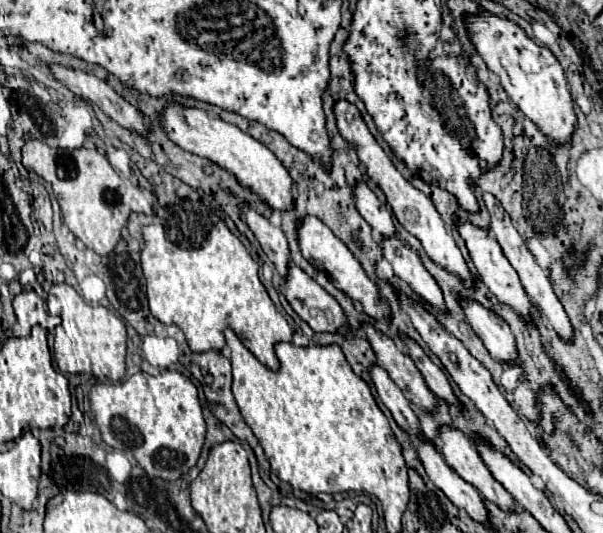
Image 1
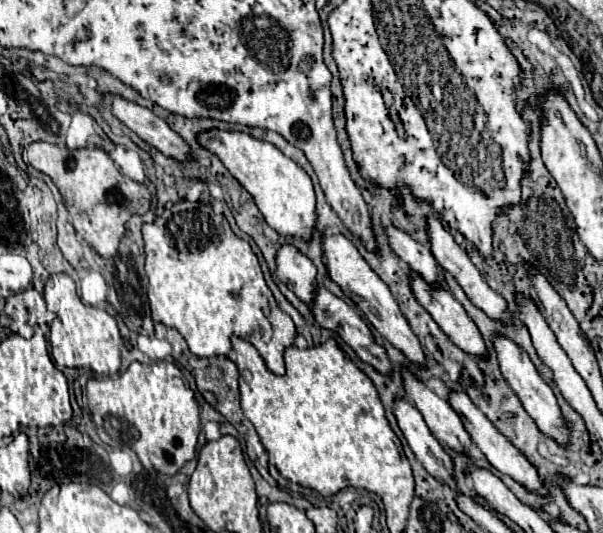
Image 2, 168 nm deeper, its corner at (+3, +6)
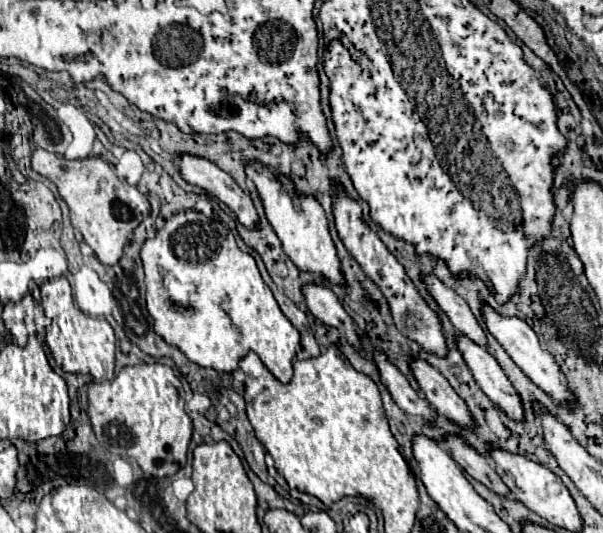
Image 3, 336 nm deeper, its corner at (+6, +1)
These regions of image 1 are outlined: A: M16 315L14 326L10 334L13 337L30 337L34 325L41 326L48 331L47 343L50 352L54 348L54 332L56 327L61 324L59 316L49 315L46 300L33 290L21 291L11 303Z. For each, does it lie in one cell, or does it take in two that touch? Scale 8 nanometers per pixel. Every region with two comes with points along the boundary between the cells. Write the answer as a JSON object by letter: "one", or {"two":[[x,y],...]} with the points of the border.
{"A":"one"}

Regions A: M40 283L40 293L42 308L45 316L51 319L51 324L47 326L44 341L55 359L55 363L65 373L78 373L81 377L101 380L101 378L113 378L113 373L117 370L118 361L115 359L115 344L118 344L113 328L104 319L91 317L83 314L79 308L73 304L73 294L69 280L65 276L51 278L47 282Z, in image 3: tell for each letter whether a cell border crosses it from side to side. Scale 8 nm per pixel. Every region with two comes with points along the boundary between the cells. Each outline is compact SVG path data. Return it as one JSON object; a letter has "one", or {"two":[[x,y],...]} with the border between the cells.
{"A":"one"}

